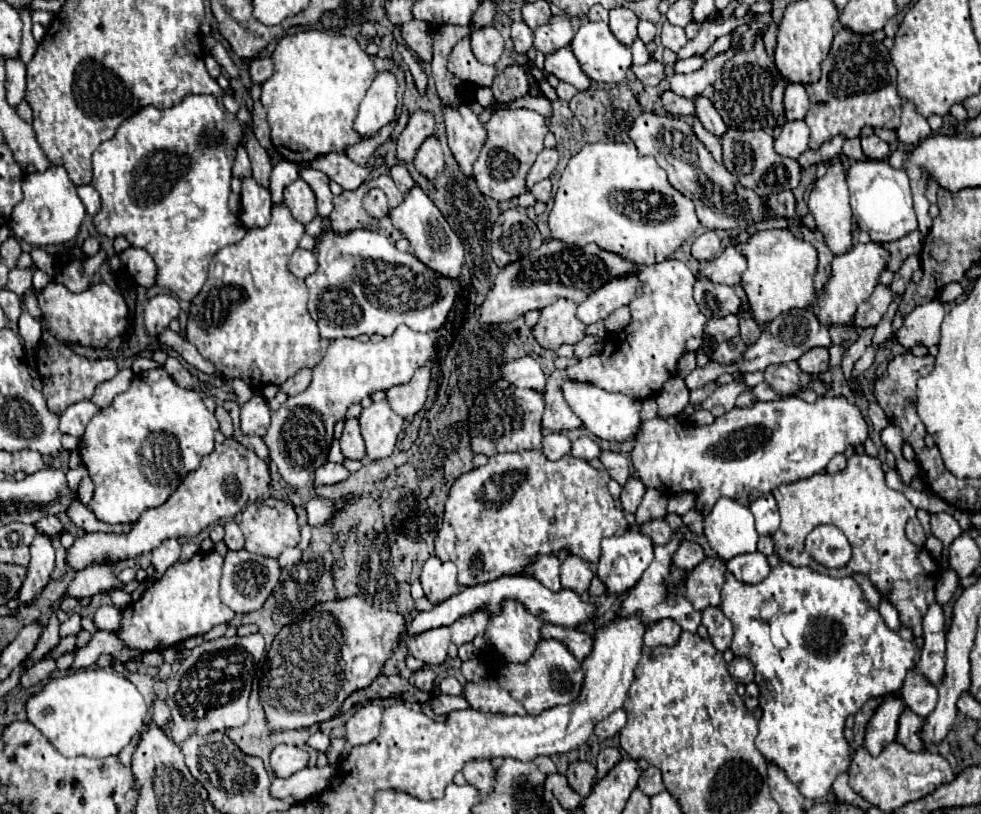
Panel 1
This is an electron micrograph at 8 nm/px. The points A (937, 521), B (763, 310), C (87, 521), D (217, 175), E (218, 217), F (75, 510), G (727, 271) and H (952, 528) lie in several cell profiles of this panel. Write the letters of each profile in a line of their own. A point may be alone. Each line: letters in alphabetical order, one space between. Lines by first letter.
A H
B
C F
D E
G

